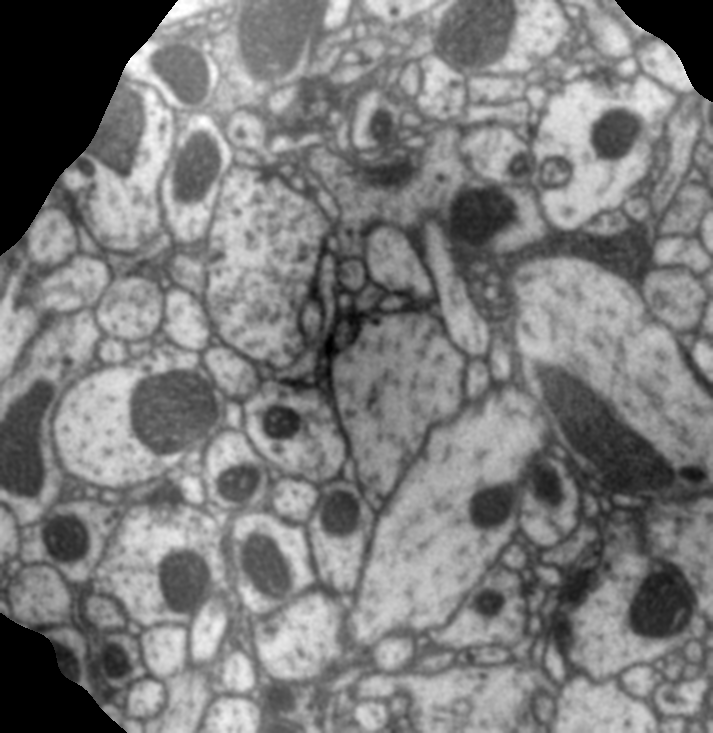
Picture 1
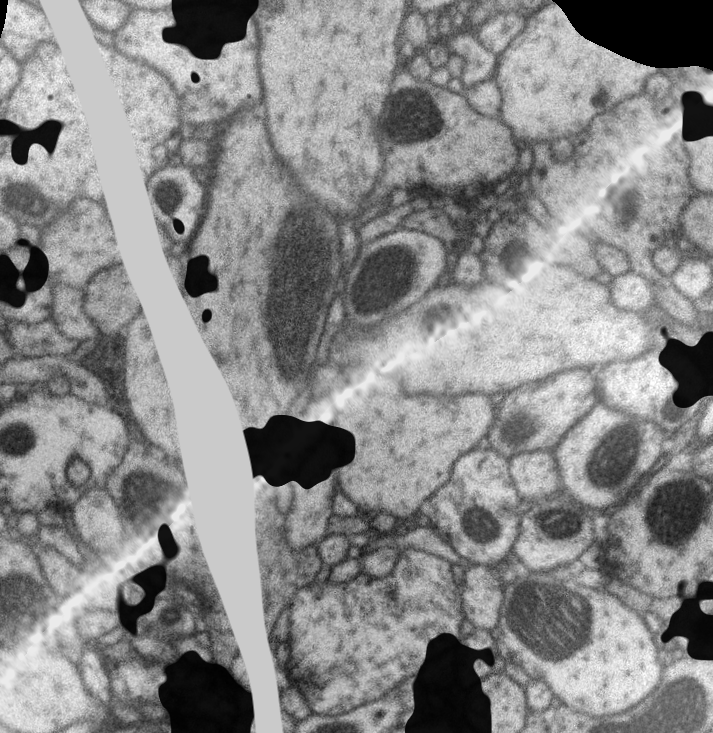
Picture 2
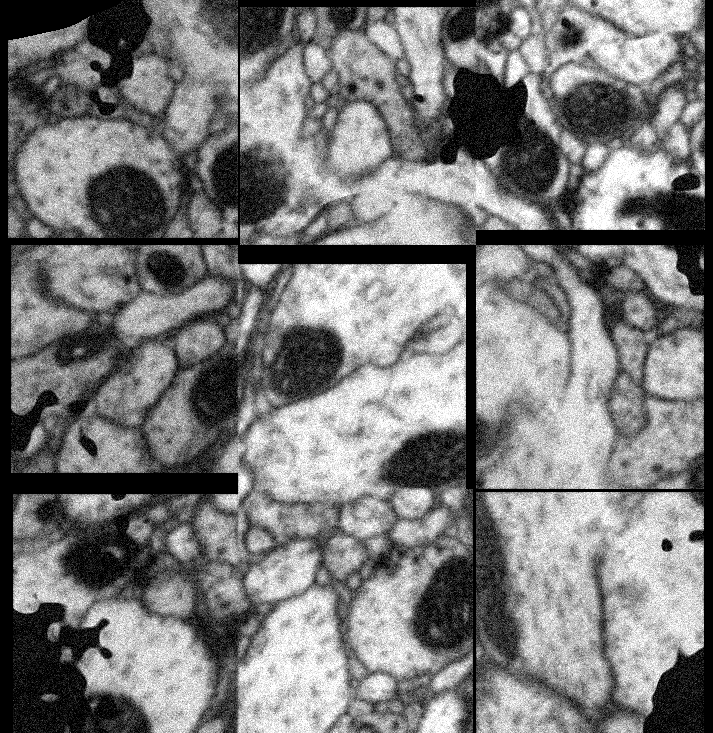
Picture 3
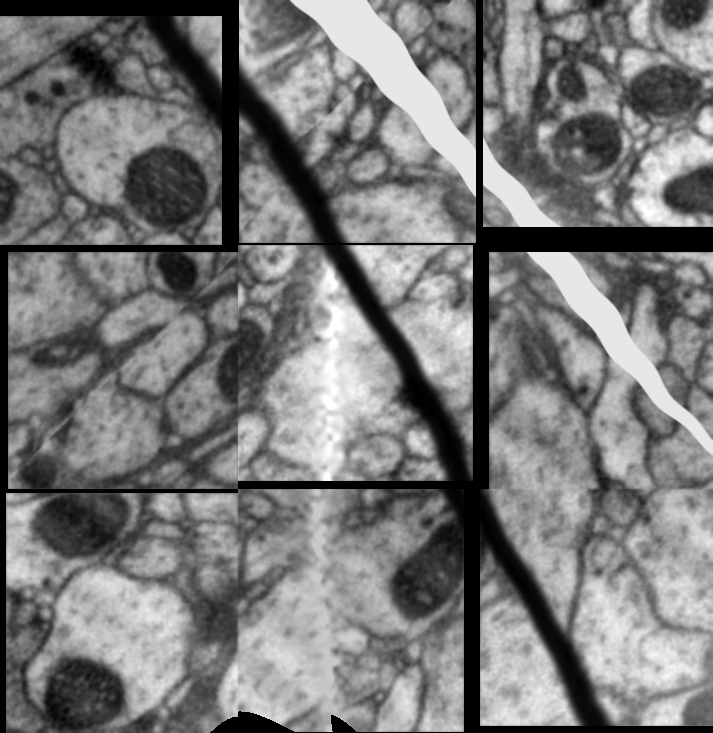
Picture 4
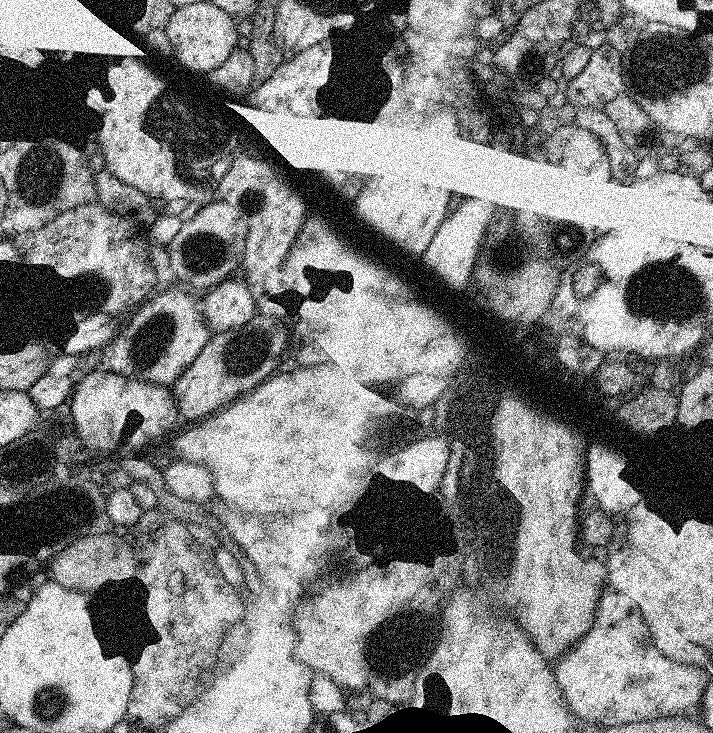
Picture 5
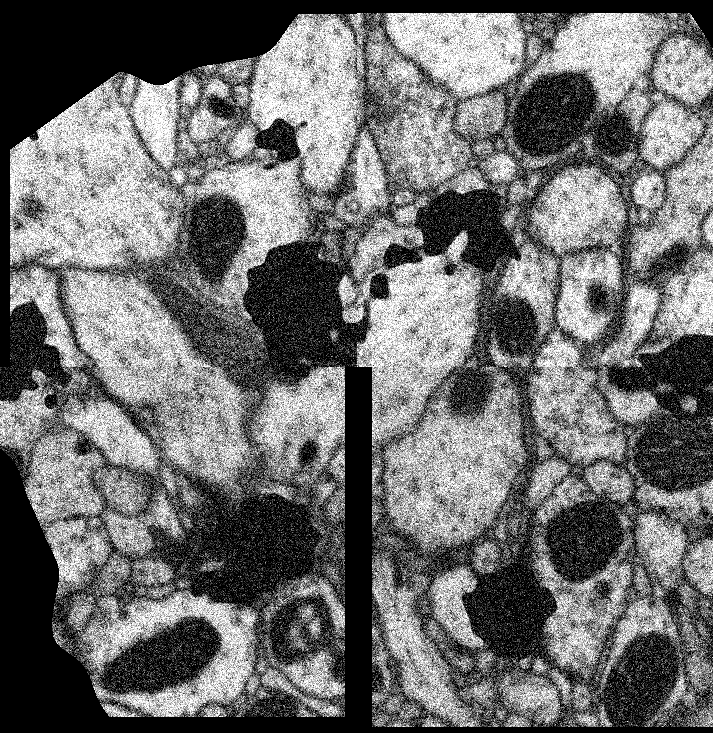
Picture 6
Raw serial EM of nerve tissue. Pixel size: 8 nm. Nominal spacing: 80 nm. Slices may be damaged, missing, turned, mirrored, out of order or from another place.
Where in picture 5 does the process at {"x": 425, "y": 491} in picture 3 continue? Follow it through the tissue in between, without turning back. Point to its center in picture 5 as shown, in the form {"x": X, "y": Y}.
{"x": 413, "y": 474}

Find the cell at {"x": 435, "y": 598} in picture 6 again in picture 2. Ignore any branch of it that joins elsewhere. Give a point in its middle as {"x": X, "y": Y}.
{"x": 307, "y": 522}

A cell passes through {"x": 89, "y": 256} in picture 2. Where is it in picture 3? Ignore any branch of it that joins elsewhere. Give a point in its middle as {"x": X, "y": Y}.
{"x": 676, "y": 433}

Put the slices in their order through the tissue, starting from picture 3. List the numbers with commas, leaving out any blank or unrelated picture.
3, 4, 6, 5, 1, 2

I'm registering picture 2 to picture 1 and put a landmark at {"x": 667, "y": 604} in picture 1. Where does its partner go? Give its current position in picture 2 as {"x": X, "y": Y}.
{"x": 402, "y": 115}

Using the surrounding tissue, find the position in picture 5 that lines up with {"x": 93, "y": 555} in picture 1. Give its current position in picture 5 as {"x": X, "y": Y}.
{"x": 43, "y": 213}

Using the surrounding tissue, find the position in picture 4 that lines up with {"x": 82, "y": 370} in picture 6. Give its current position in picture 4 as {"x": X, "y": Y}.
{"x": 597, "y": 513}

